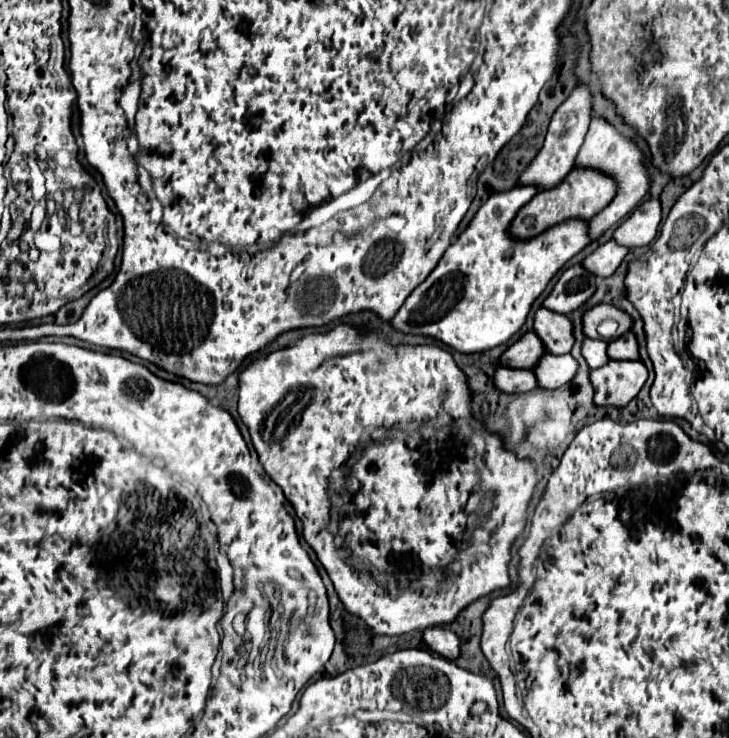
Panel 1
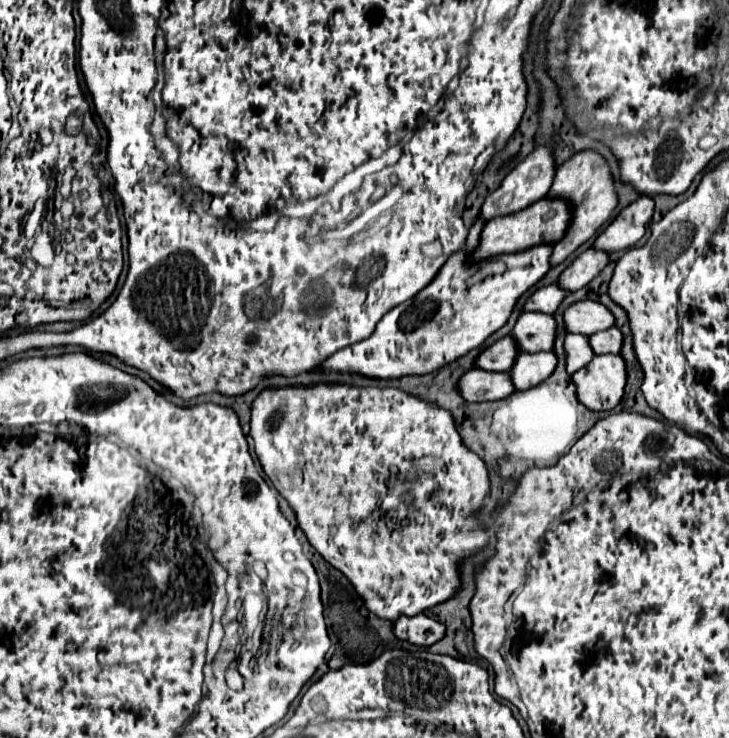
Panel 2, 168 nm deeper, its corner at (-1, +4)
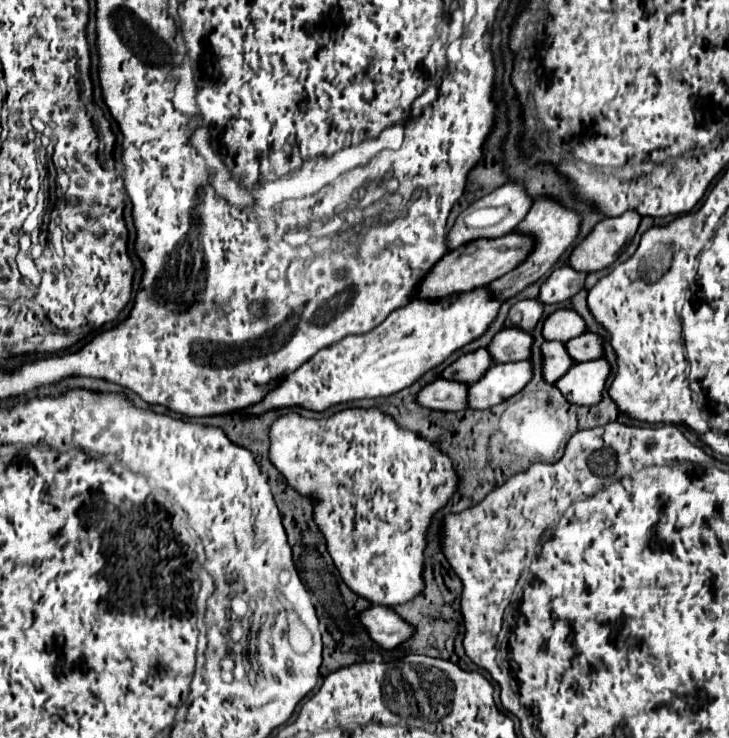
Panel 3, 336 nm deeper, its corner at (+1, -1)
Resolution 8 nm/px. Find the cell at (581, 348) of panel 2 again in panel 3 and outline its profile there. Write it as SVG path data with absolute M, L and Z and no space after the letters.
M543 342L541 356L543 356L541 374L543 380L549 384L555 384L573 366L571 356L565 352L565 344L561 342Z

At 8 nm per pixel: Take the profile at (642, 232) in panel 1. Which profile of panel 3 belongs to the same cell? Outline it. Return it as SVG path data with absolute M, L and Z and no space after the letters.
M625 212L619 218L597 222L589 236L573 248L567 264L585 274L609 268L633 240L639 220L641 216L637 212Z

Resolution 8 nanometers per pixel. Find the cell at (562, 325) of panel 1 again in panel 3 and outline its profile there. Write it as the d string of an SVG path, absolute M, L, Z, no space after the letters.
M503 328L489 342L489 356L493 362L517 362L529 360L533 338L529 332L521 332L519 328Z

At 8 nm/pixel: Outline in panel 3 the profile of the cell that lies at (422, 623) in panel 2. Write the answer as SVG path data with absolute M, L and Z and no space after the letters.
M371 606L357 614L357 620L367 630L367 634L383 648L393 650L401 642L409 640L413 634L413 626L403 622L391 608L387 606Z

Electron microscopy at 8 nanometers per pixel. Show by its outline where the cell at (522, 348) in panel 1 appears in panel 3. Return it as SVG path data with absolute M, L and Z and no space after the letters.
M479 348L475 352L461 356L451 366L447 366L439 374L439 378L447 378L447 380L453 380L453 382L465 382L465 384L471 386L477 380L481 380L481 376L487 372L489 366L491 366L489 352L485 348Z

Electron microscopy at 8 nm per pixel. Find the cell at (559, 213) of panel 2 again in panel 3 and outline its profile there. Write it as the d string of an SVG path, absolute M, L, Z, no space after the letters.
M507 234L495 240L475 240L469 242L449 254L445 254L435 266L425 280L421 280L421 288L417 288L417 298L419 300L443 300L445 296L451 294L461 294L461 292L471 292L473 288L481 288L497 280L499 276L507 274L509 270L517 268L531 252L533 242L527 236L521 234Z

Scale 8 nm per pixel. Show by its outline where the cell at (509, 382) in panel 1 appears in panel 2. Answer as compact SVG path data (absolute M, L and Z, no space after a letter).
M473 369L461 377L459 391L467 401L495 401L511 395L515 385L511 383L509 373Z

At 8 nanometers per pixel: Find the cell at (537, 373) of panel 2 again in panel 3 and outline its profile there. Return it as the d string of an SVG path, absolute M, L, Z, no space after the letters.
M529 360L523 362L507 362L507 364L493 364L485 376L469 386L467 390L467 406L469 410L485 410L491 406L501 404L509 396L517 394L529 380L533 368Z

